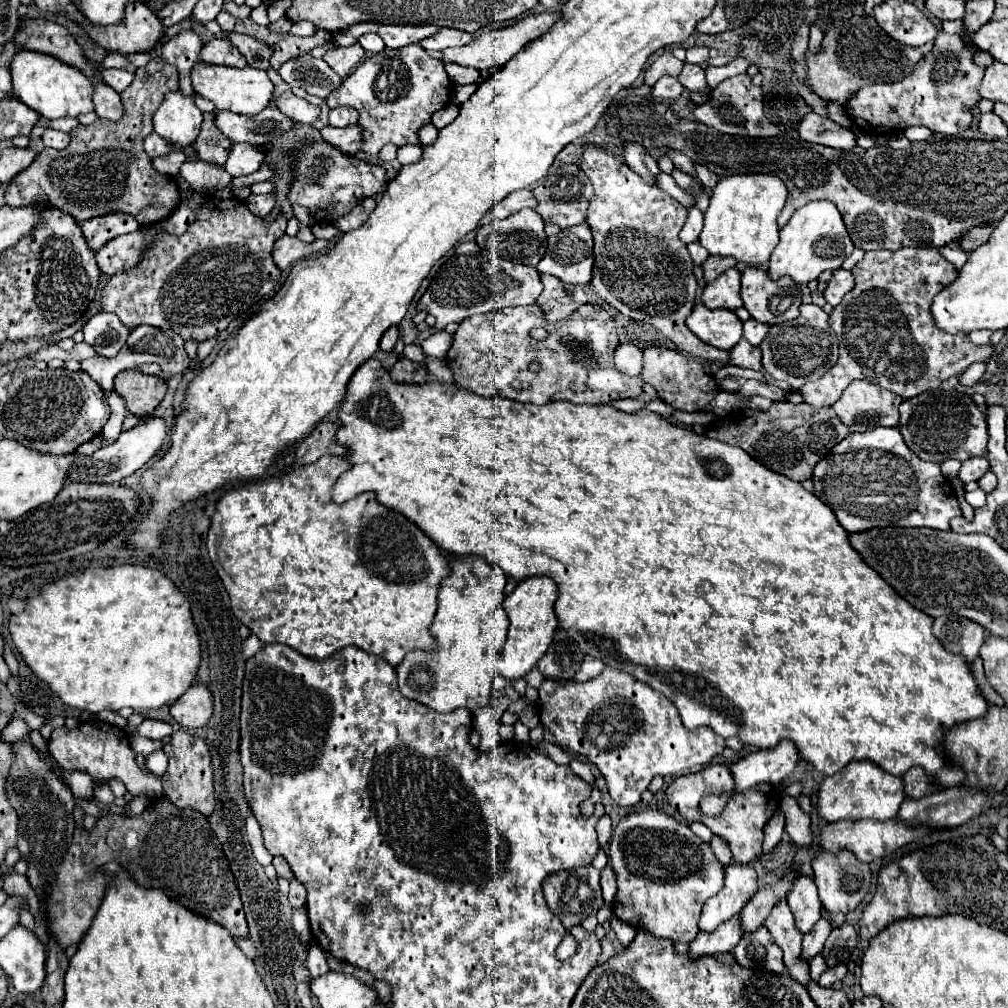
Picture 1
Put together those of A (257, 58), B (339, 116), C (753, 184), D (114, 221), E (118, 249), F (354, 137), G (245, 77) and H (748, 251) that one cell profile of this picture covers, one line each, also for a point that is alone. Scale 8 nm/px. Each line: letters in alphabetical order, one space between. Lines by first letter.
A
B
C H
D
E
F
G

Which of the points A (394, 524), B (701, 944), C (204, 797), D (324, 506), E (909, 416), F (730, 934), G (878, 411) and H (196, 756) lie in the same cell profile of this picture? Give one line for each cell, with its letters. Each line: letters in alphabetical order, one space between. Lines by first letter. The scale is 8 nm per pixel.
A D
B F
C H
E
G

